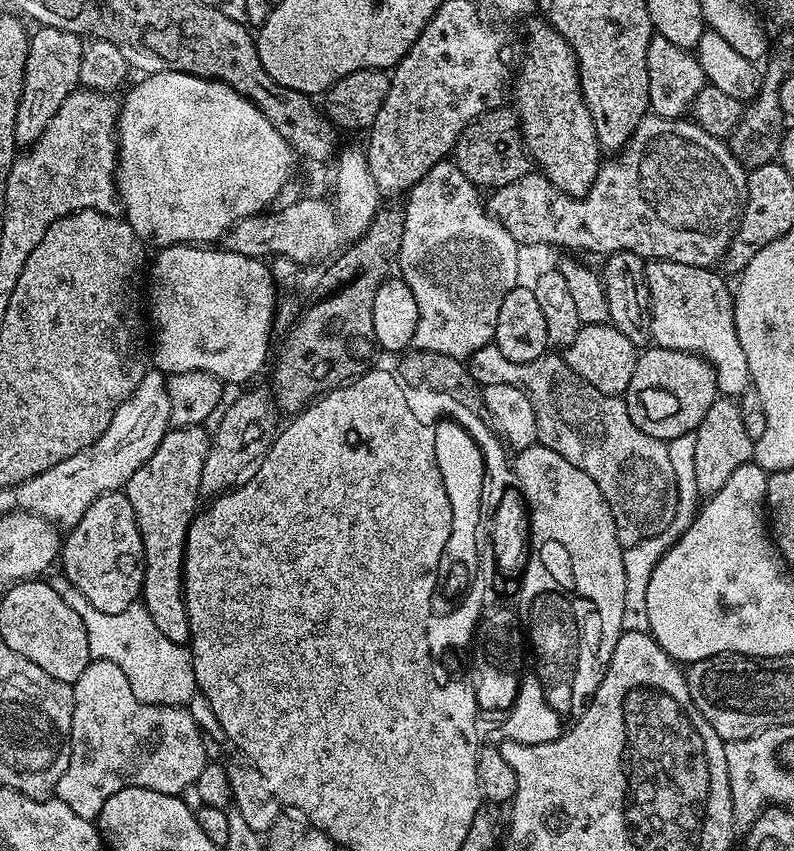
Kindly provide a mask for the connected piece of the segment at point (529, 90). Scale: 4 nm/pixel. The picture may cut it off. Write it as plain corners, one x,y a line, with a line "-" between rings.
547,22
536,24
528,32
528,45
524,48
524,61
520,64
520,73
514,76
514,96
516,92
516,104
514,103
514,111
520,118
520,130
524,137
524,147
528,150
528,155
534,161
535,167
552,183
558,190
562,190
568,196
585,196
592,188
594,178
598,174
602,163
602,149
598,142
598,134
594,130
594,118
590,118
590,110
584,101
582,94
582,86
580,85
580,75
578,74
578,66
576,65
576,55
574,50
566,42
566,38
562,38
562,34
558,34
556,29

